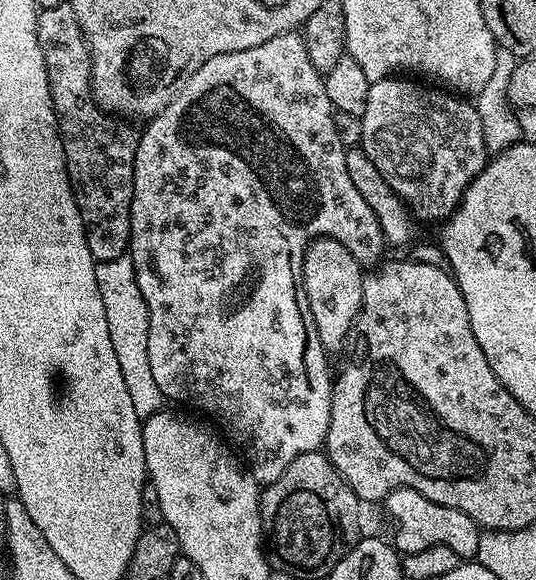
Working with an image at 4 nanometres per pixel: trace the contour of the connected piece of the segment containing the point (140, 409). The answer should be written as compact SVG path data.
M130 256L100 261L95 266L97 291L101 291L101 303L105 303L105 323L109 323L109 340L113 342L113 352L125 379L125 391L133 399L133 411L140 419L152 417L164 408L165 398L161 387L153 380L153 370L149 368L149 311L137 287L135 265Z

